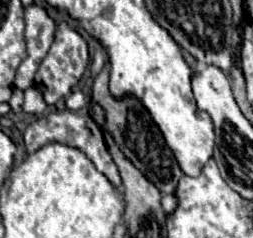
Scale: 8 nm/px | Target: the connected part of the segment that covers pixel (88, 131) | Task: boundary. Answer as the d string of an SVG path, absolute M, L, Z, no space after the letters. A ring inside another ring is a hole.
M57 111L57 113L49 113L45 115L43 119L31 123L25 131L25 147L27 147L27 153L33 153L37 151L39 147L43 147L45 143L49 141L59 141L59 143L65 143L65 145L71 145L71 147L77 147L81 149L93 163L95 167L105 173L109 177L109 181L113 181L115 185L121 185L121 177L119 177L119 171L117 171L117 165L113 163L109 151L107 151L107 145L105 145L105 139L103 139L103 129L93 121L91 115L81 115L81 113L75 113L75 111Z

